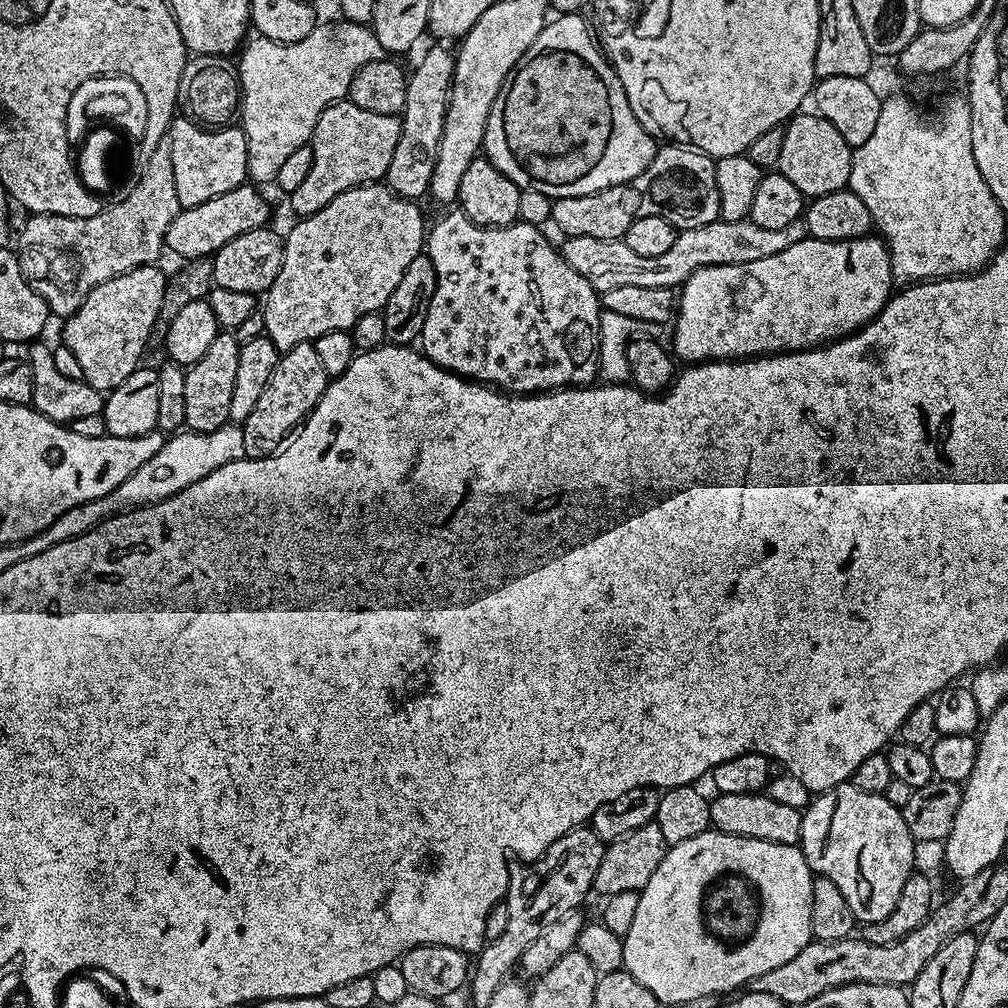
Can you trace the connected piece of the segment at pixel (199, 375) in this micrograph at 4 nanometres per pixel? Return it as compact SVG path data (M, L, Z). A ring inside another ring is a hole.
M231 331L217 332L214 342L198 362L185 371L186 418L185 425L194 432L213 432L229 423L230 397L234 394L234 374L238 374L238 354L241 341Z

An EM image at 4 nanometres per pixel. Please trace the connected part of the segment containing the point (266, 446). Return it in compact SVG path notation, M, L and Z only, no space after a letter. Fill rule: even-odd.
M315 343L293 344L285 352L288 353L277 359L274 374L270 374L270 382L264 384L262 398L258 398L254 410L250 410L250 418L242 421L246 442L244 454L249 460L275 456L308 419L328 389L330 378L318 358Z

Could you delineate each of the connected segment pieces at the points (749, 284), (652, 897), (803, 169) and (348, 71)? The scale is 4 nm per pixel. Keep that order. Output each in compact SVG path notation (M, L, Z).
M869 234L860 240L809 238L790 246L790 250L782 250L782 254L770 254L770 258L741 264L708 264L691 272L679 292L671 347L681 361L711 362L743 360L786 351L805 352L808 348L839 340L841 336L853 335L879 316L893 295L894 281L887 244Z
M709 830L694 838L686 838L686 842L671 845L662 858L662 866L654 870L654 878L640 892L638 914L634 914L634 923L623 936L624 966L623 971L629 972L635 980L642 982L650 994L661 1005L675 1006L678 1002L690 1002L690 998L703 996L720 996L724 992L735 993L743 989L754 978L766 974L782 962L790 962L798 950L802 950L813 939L810 926L810 906L812 905L812 877L814 873L804 861L804 853L795 844L775 844L769 840L755 840L749 836L731 836L725 832Z
M797 114L787 121L778 170L798 186L805 198L845 191L852 169L853 148L830 122L826 122L826 118L818 114L804 115Z
M317 23L316 29L306 38L302 38L302 42L283 44L267 40L265 36L256 34L243 45L239 53L241 56L240 60L238 59L238 71L240 73L242 116L244 112L242 127L244 136L248 139L249 181L257 185L271 185L275 181L279 168L286 162L287 156L294 154L298 146L311 141L314 126L324 109L347 97L350 82L357 70L366 66L366 62L385 59L385 50L369 25L339 23Z

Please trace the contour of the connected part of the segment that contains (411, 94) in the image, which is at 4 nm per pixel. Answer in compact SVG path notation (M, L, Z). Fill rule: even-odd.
M436 46L420 60L416 73L408 76L408 93L402 113L402 134L398 138L398 146L394 146L394 158L390 158L390 166L386 177L387 187L398 196L420 198L428 192L428 183L434 170L438 142L442 136L442 122L448 105L448 91L452 85L452 75L456 65L455 55L447 52L447 47Z

